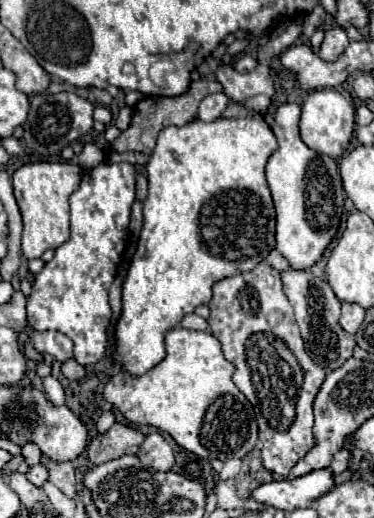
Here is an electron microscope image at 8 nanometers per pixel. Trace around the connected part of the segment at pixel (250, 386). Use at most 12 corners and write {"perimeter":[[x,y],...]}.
{"perimeter":[[278,270],[212,286],[208,324],[254,406],[262,464],[314,448],[326,372]]}

